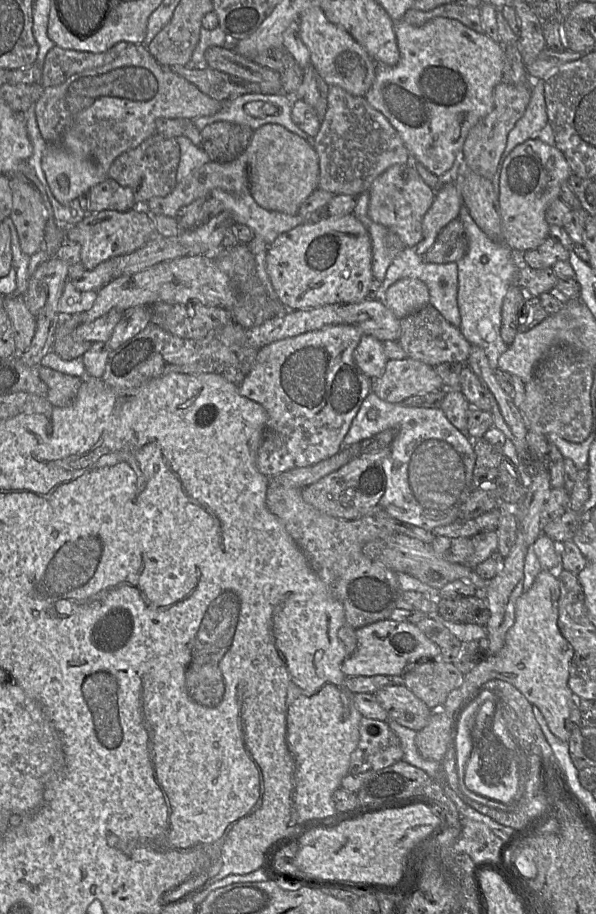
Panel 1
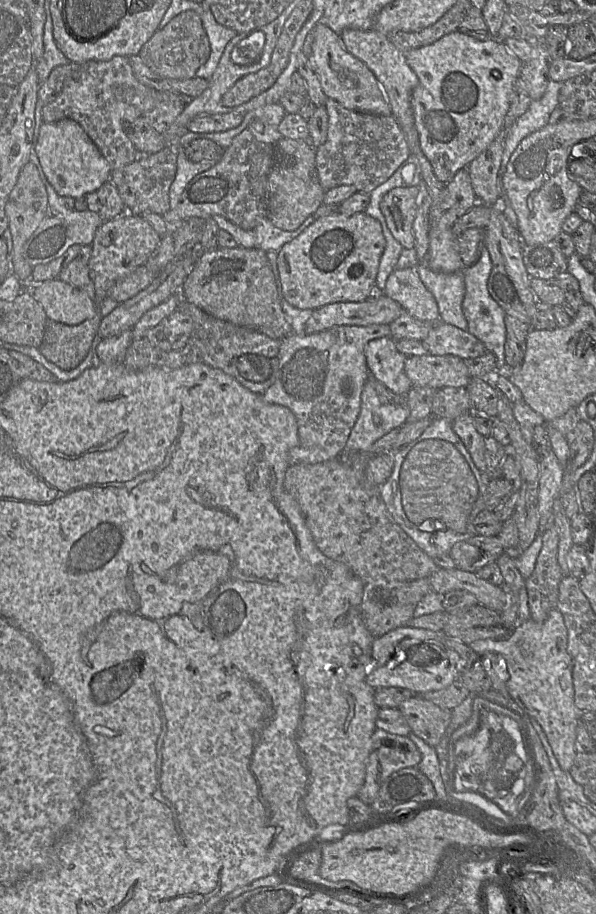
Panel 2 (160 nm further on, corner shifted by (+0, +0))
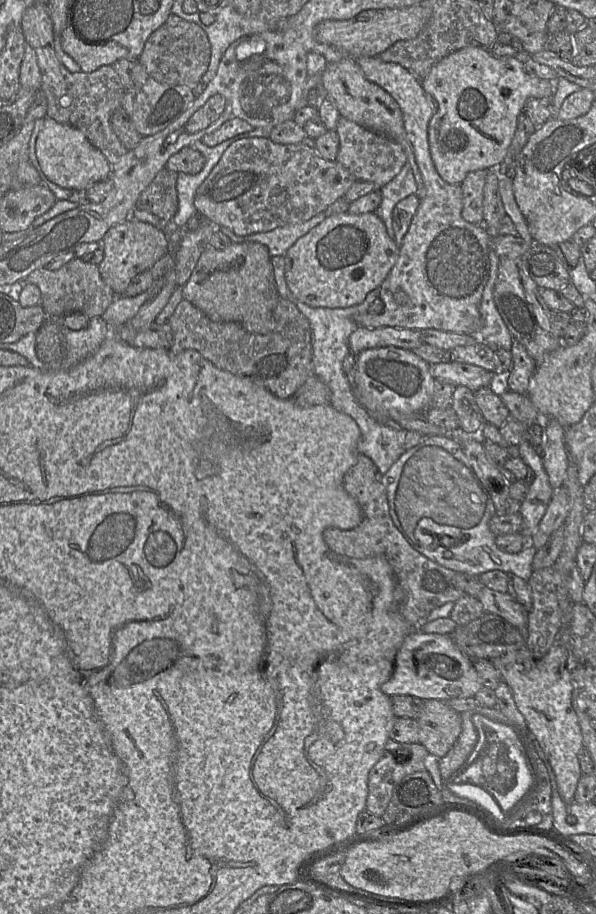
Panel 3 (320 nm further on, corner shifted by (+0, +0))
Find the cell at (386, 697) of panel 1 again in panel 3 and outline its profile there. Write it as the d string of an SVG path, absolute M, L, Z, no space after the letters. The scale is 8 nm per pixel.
M437 699L423 701L423 709L416 719L420 728L420 743L429 753L442 758L461 733L460 713L445 701Z

